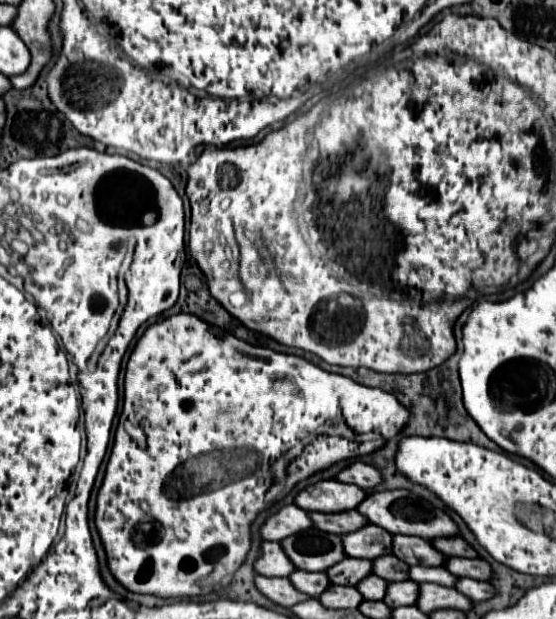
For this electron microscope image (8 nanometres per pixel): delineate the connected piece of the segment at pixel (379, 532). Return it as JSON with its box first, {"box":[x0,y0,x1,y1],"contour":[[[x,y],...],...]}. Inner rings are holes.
{"box":[342,525,392,559],"contour":[[[366,525],[354,533],[342,535],[344,551],[350,557],[376,559],[392,553],[392,535],[376,525]]]}

